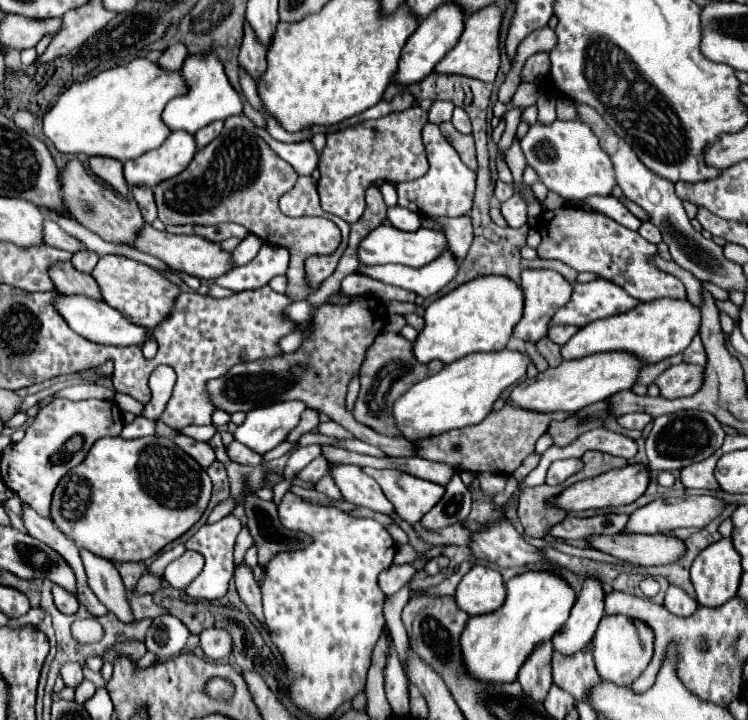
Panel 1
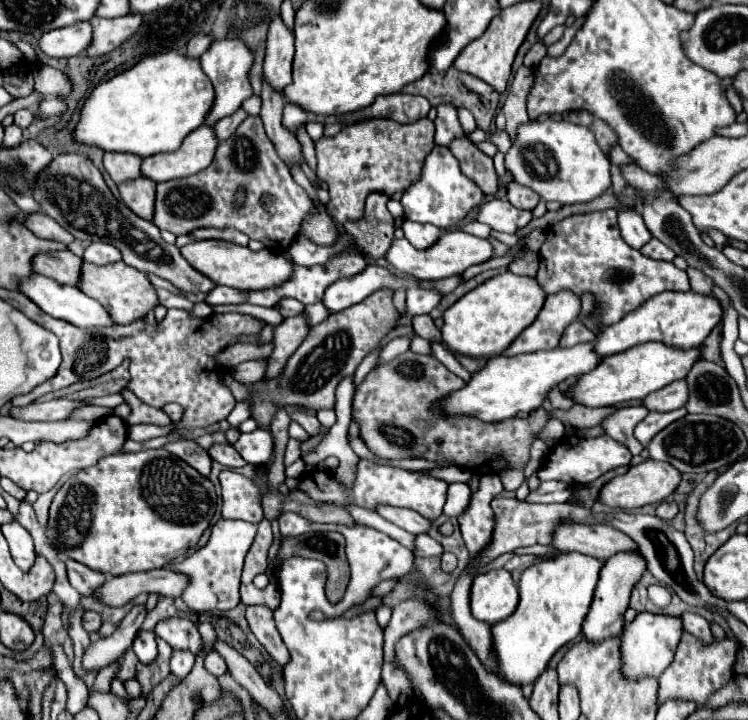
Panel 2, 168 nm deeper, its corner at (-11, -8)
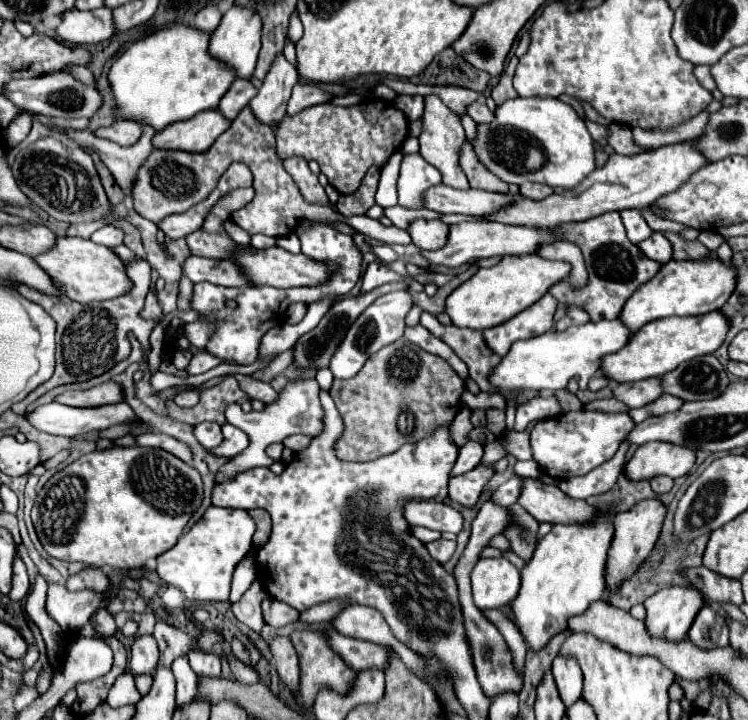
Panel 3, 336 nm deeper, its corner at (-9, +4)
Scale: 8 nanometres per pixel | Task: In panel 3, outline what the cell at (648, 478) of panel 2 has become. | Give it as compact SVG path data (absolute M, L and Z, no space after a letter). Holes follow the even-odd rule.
M647 442L635 450L633 458L625 466L625 474L631 480L649 480L649 478L661 476L661 474L665 474L669 478L679 478L679 476L689 474L693 464L695 464L695 450L691 450L687 446L669 444L669 442Z

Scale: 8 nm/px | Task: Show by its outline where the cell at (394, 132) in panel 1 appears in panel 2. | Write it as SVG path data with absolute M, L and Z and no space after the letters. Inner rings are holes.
M421 118L413 124L397 124L391 120L367 120L343 128L333 138L321 138L315 144L317 176L329 186L327 214L339 222L357 222L365 212L365 198L371 192L395 194L407 190L421 178L423 162L431 148L435 122Z

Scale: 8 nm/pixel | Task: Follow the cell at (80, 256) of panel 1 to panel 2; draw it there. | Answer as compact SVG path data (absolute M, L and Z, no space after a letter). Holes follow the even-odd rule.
M91 244L87 246L83 260L89 264L97 264L97 266L105 266L105 264L113 264L121 260L121 252L117 248L113 248L111 244Z

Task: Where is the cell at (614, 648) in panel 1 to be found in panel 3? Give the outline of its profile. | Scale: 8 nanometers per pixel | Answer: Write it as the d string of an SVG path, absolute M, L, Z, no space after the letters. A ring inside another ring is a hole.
M667 586L645 600L647 608L647 628L653 632L653 636L673 636L673 640L681 640L685 636L697 616L697 612L705 606L705 596L691 586Z

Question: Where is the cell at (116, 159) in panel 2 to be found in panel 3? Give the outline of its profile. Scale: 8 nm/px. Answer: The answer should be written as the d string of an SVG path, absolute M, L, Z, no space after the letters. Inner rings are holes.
M115 120L111 126L97 128L95 134L107 140L113 140L121 146L129 146L141 138L141 124L135 120Z

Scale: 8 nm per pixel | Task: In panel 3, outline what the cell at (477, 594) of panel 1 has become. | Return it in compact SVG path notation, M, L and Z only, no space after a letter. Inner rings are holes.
M483 558L471 572L473 602L479 610L511 604L519 594L521 574L505 558Z

